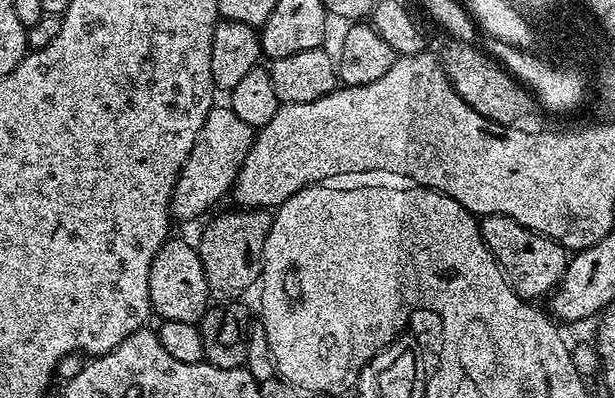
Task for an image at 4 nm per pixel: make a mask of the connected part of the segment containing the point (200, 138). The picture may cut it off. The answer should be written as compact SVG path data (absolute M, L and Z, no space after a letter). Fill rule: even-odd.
M230 107L211 108L205 123L201 123L193 151L179 172L179 182L171 196L171 216L176 222L191 221L201 216L226 193L228 196L232 192L237 175L245 163L245 155L249 155L255 142L256 132L252 125L245 123Z

